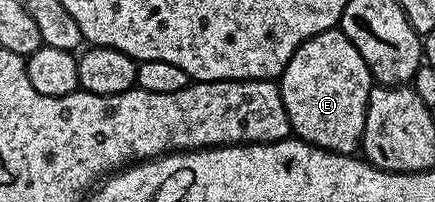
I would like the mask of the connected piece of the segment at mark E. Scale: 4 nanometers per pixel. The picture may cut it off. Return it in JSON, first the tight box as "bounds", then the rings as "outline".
{"bounds":[278,27,374,156],"outline":[[[339,27],[326,30],[322,34],[314,34],[306,42],[302,42],[288,65],[284,67],[278,83],[293,133],[305,144],[311,144],[314,148],[324,148],[328,152],[336,152],[339,156],[353,155],[361,147],[368,99],[374,81],[362,54],[358,54],[354,42],[350,42],[350,38],[346,38],[346,34],[341,32]]]}

